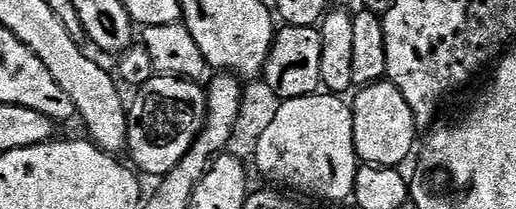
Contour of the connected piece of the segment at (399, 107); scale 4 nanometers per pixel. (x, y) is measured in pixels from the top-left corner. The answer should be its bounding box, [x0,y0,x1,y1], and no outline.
[350,80,418,167]

